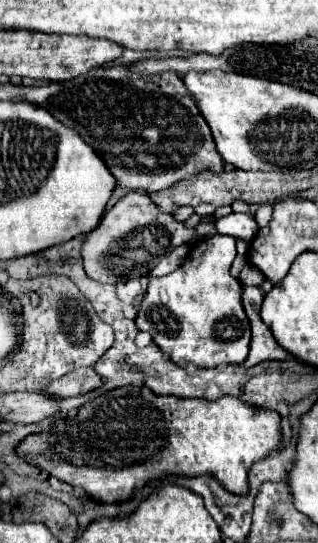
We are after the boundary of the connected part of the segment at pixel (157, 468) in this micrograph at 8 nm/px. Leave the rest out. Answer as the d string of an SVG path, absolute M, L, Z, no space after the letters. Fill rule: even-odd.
M122 386L102 392L94 400L78 408L74 418L58 416L48 430L26 436L16 452L28 464L56 476L58 480L82 488L98 502L114 504L128 500L150 478L166 474L214 474L226 490L234 494L246 492L248 470L260 458L280 448L280 416L274 410L254 408L234 396L222 396L220 400L176 398L156 396L146 386Z

